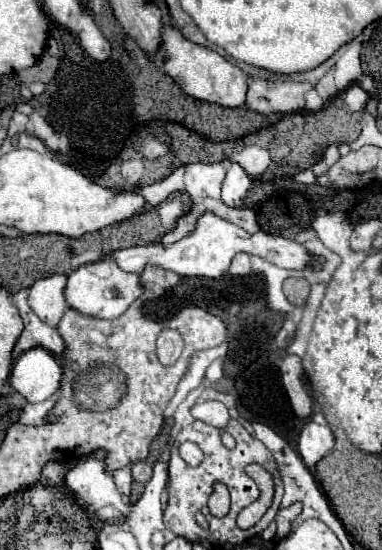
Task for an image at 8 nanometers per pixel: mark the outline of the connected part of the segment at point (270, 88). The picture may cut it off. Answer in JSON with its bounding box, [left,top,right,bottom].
[247,79,315,113]

